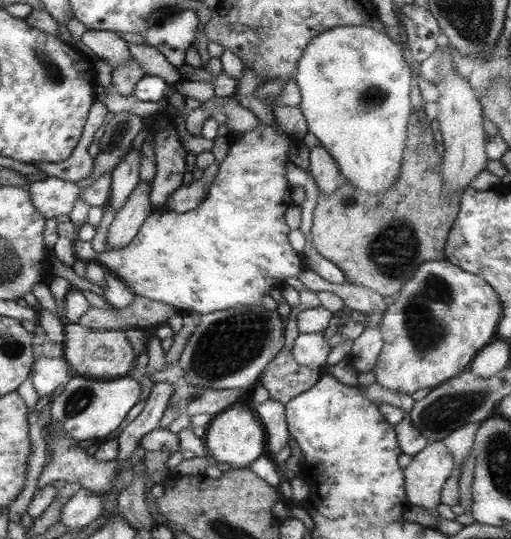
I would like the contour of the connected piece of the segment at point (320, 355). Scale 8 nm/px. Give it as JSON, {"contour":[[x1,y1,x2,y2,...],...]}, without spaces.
{"contour":[[323,333,297,334,291,348,293,359,301,366,320,370,325,365,325,358,331,348,328,341]]}

